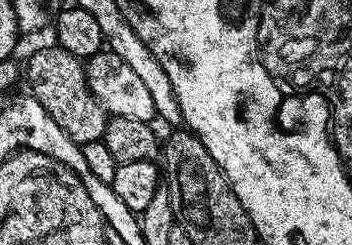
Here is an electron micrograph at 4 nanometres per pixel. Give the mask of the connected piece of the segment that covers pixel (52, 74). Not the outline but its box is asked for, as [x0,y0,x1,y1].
[25,46,109,146]

